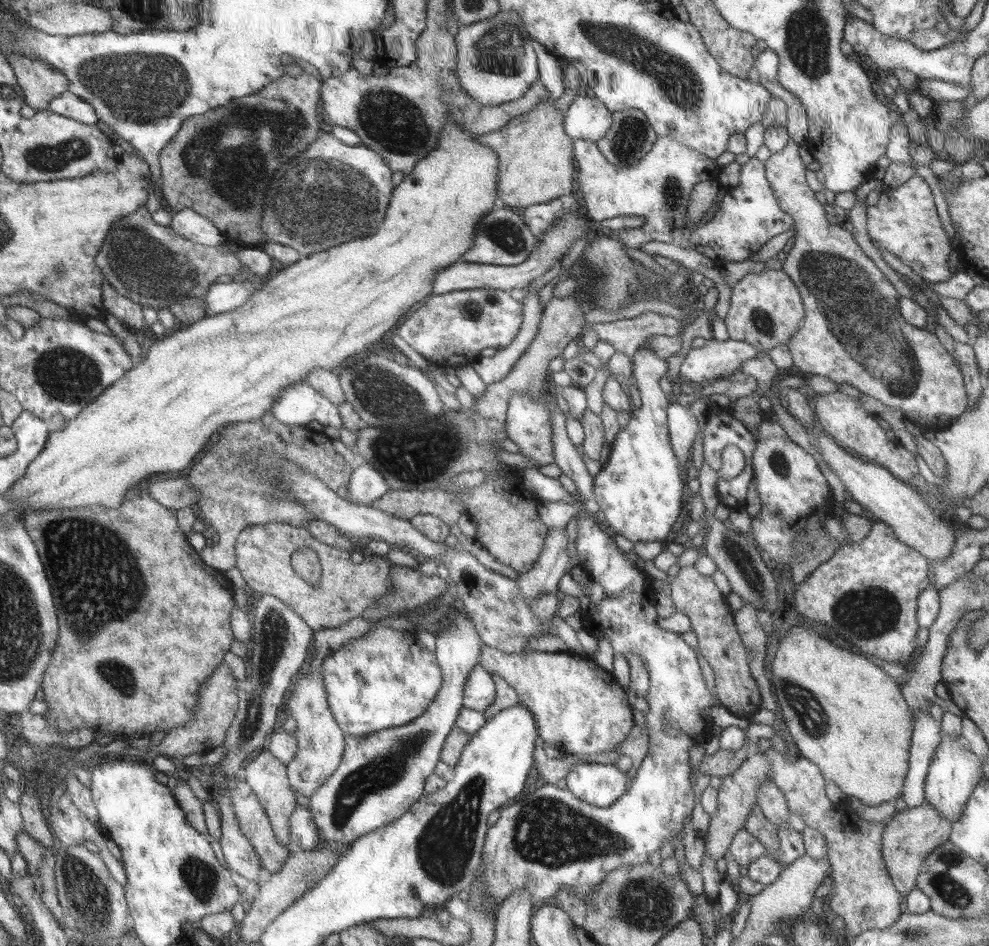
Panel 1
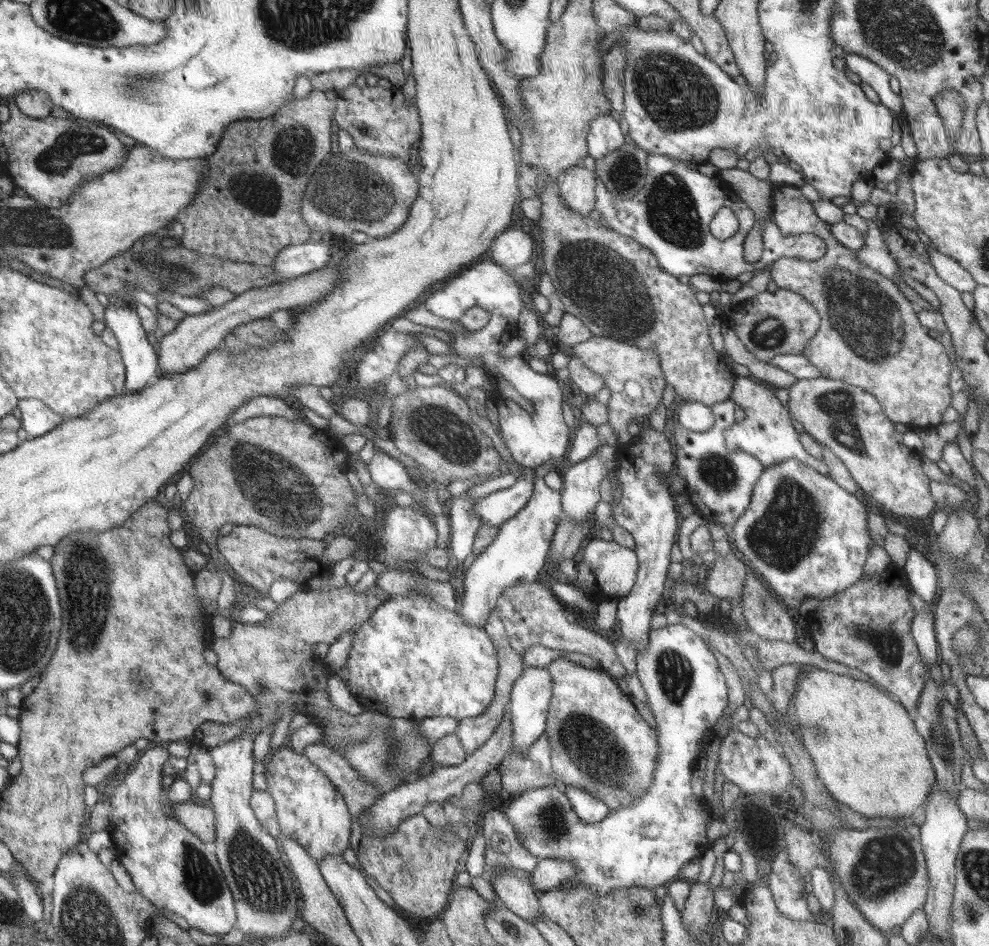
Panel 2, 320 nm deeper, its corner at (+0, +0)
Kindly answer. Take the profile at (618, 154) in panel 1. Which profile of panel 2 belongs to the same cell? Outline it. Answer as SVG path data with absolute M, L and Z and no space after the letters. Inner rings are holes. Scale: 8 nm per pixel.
M625 143L615 152L595 160L595 174L614 198L632 198L644 186L648 172L648 153L634 144Z

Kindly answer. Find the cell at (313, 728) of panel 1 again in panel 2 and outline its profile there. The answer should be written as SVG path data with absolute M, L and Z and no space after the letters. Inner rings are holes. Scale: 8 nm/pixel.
M285 745L278 752L268 756L265 763L267 791L278 806L281 836L293 838L304 846L315 861L321 862L327 855L343 856L350 847L350 824L352 816L346 807L345 797L334 781L304 755L295 753Z

